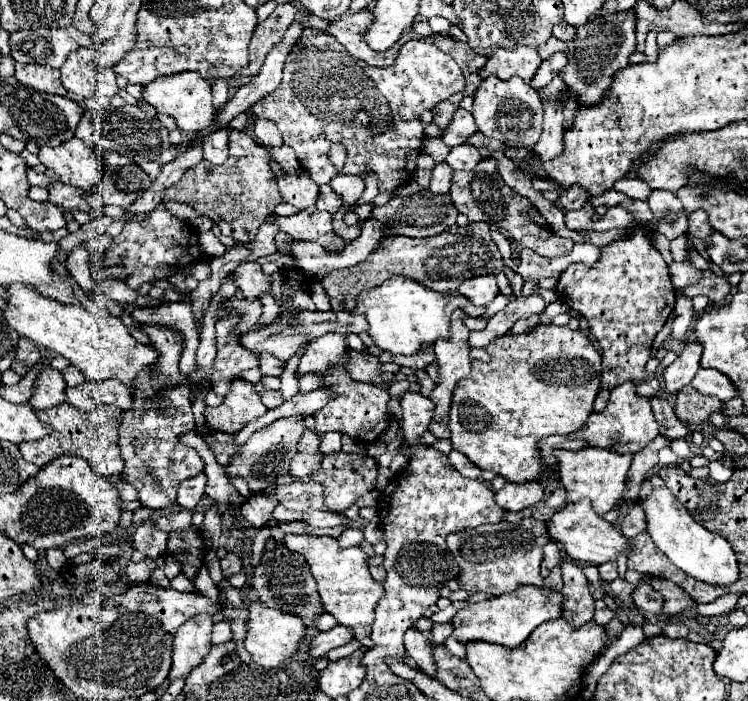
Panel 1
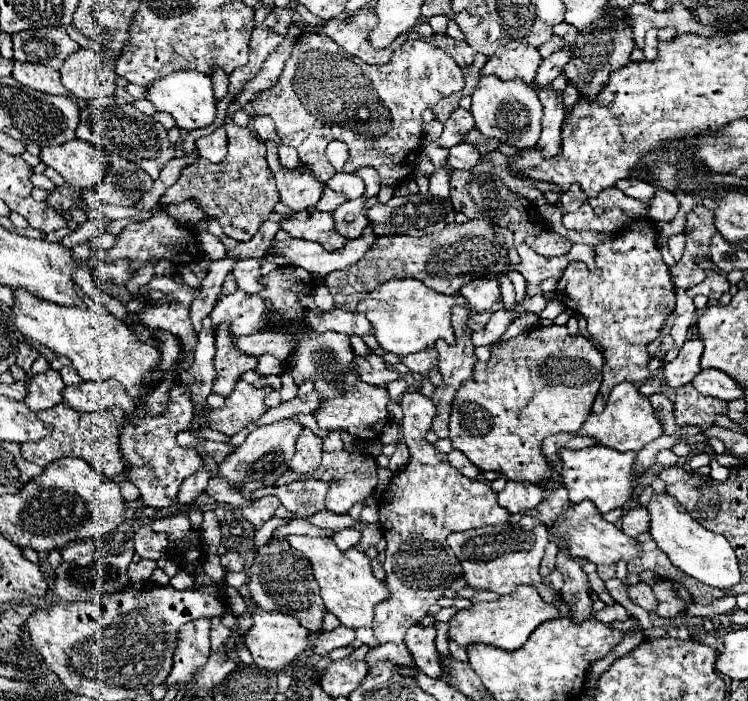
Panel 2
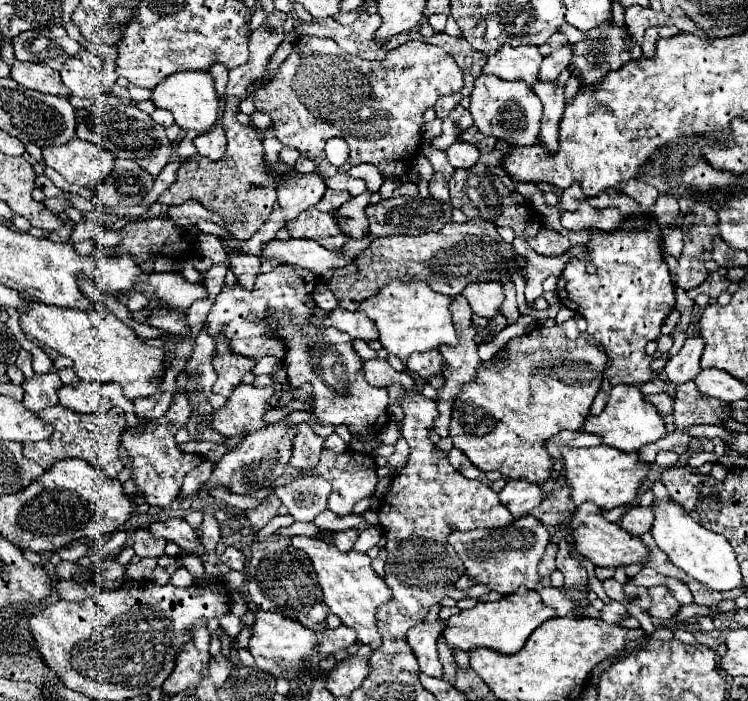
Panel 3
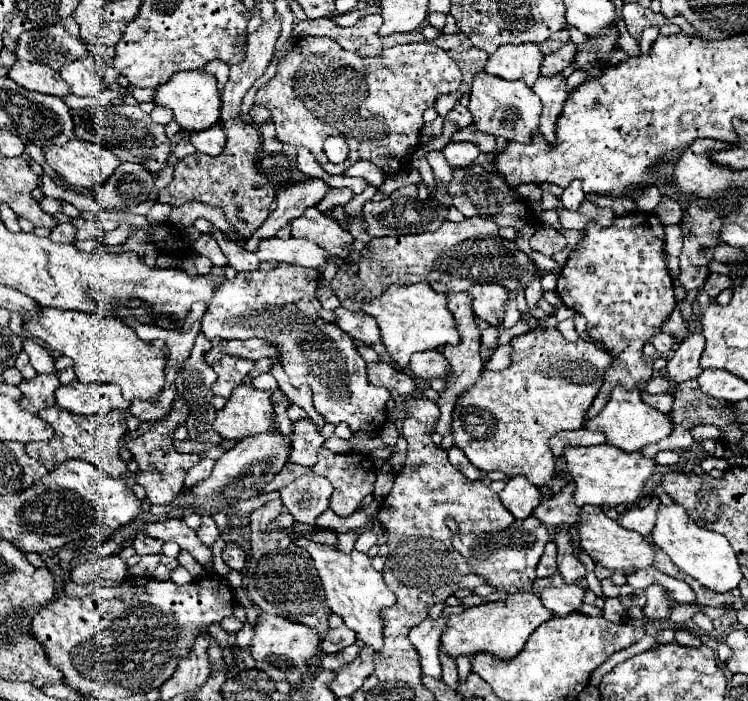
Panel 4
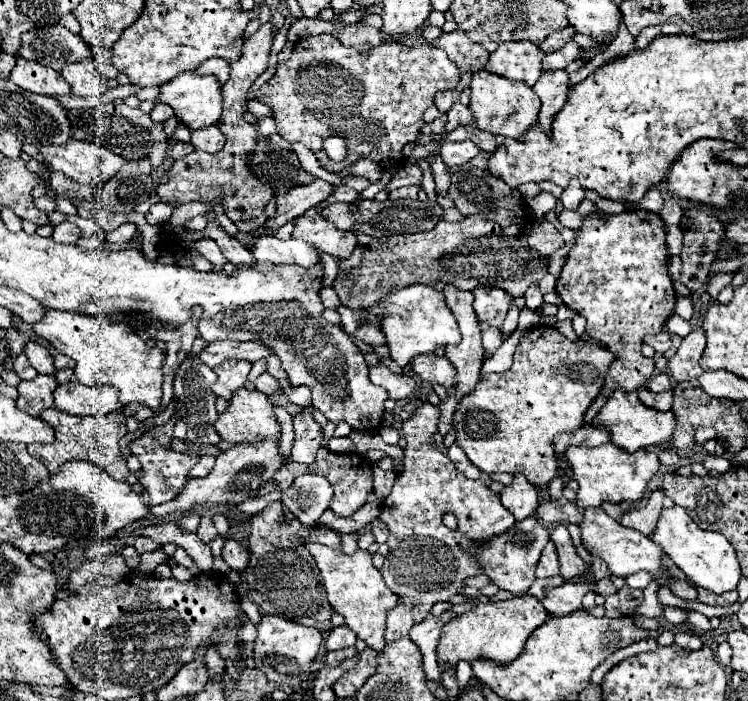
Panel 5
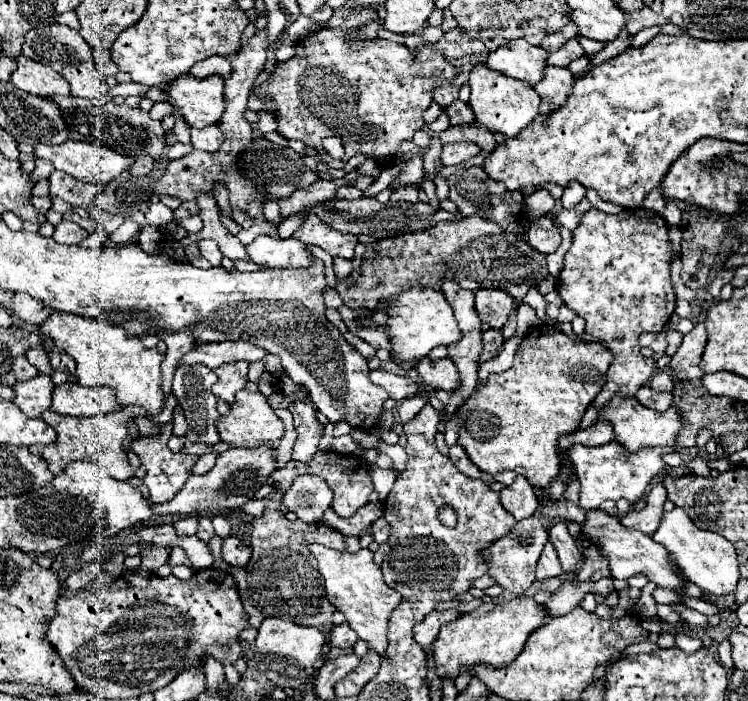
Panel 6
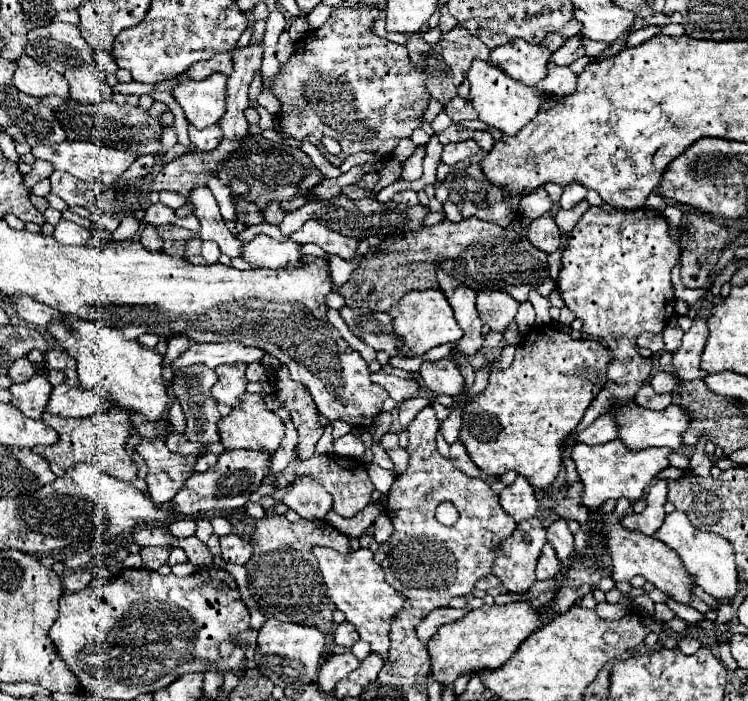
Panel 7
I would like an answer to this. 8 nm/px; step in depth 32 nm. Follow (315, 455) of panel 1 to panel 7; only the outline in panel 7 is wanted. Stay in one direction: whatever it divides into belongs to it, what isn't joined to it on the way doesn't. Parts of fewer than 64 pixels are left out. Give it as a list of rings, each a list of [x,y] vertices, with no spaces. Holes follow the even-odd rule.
[[[280,366],[274,372],[274,378],[276,378],[274,394],[278,396],[280,402],[284,402],[284,408],[292,414],[292,422],[298,430],[296,456],[310,458],[314,454],[316,442],[320,440],[320,436],[324,432],[324,426],[318,420],[316,404],[314,404],[310,392],[302,384],[298,384],[290,378],[286,366]]]

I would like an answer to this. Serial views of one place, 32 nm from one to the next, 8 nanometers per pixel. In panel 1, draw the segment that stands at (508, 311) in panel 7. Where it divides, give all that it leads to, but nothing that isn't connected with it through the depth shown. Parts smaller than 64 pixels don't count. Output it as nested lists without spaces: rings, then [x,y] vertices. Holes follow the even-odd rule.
[[[476,276],[470,278],[466,282],[462,282],[458,286],[458,290],[470,298],[476,306],[488,306],[494,296],[498,294],[498,286],[496,286],[496,278],[494,276]]]

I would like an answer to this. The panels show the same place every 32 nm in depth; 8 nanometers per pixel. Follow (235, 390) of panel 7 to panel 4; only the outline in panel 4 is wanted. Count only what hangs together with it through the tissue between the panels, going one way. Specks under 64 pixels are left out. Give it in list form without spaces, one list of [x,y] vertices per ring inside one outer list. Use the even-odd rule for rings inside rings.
[[[224,356],[222,360],[218,360],[216,366],[212,366],[214,372],[218,374],[218,380],[212,386],[212,392],[220,394],[224,398],[230,398],[232,390],[244,382],[244,378],[252,370],[252,366],[254,366],[252,360],[242,360],[236,356]]]

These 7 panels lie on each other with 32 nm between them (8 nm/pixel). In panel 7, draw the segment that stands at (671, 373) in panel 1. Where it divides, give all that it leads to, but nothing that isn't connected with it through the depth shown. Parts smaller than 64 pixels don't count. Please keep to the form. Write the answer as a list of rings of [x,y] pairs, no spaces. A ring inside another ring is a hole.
[[[696,316],[690,332],[686,332],[682,338],[682,346],[672,356],[672,372],[678,380],[694,380],[706,376],[706,372],[700,370],[700,356],[704,352],[706,340],[706,320],[702,316]]]

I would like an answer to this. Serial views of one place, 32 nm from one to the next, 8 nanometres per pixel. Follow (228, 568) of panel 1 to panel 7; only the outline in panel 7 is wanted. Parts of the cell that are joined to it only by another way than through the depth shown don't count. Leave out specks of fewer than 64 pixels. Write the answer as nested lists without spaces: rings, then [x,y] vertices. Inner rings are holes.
[[[236,534],[222,536],[220,546],[222,546],[222,560],[230,564],[246,564],[252,556],[252,544]]]

